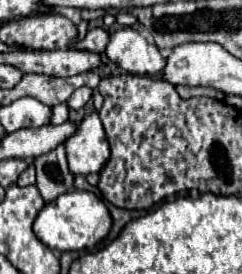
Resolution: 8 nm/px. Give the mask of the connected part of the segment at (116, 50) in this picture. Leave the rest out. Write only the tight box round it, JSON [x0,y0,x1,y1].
[106,27,166,75]

